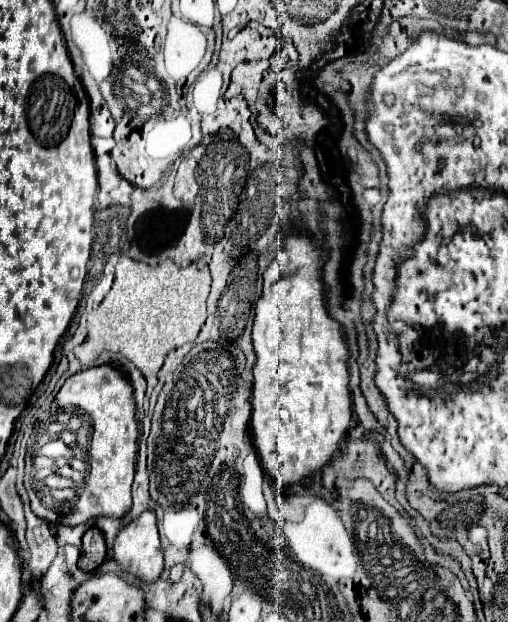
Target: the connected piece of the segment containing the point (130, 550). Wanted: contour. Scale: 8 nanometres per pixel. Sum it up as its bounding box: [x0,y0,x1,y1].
[113,510,163,582]

